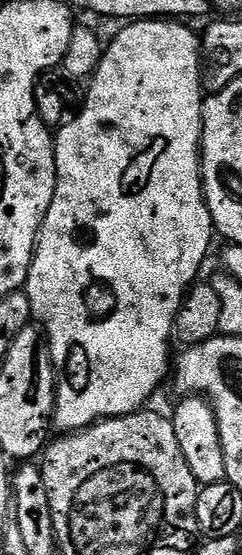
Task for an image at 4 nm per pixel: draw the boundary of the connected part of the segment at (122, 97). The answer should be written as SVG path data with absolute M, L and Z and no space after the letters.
M140 18L134 22L128 23L115 37L112 38L111 44L106 45L103 57L99 63L99 68L95 71L95 75L90 77L89 85L91 89L86 89L85 99L82 101L81 107L78 109L74 118L68 119L67 123L58 129L55 141L55 169L57 170L57 178L55 179L55 193L53 194L53 202L49 206L49 210L43 219L43 225L39 231L39 241L35 243L35 257L31 263L31 269L27 275L25 291L29 302L31 303L31 315L45 329L45 339L47 347L51 354L51 365L55 367L55 415L53 424L58 431L63 434L73 432L81 432L84 428L90 428L93 424L98 424L101 420L109 420L112 416L128 416L130 412L140 411L144 407L143 404L159 387L163 384L163 379L168 379L169 365L173 360L173 352L171 356L171 344L173 345L173 337L175 334L175 319L177 318L177 310L181 310L183 298L187 295L189 289L200 279L199 271L203 268L203 263L207 260L207 251L211 248L211 236L213 237L213 225L211 222L211 211L207 205L207 197L203 194L203 174L201 171L201 141L203 139L203 102L205 99L205 68L201 63L201 36L197 31L186 28L186 23L172 22L167 18Z

